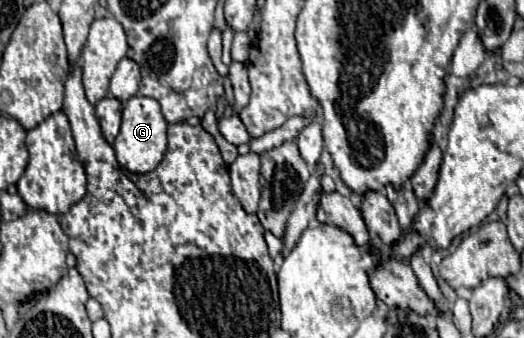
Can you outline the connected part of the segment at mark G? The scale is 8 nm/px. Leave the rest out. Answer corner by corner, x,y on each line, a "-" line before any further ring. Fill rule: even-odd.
133,96
123,104
123,122
121,122
121,132
115,138
113,150
117,154
117,160
123,168
129,172
145,174
151,172
159,166
159,162
165,156
167,150
167,120
163,118
161,106
153,98
145,96

